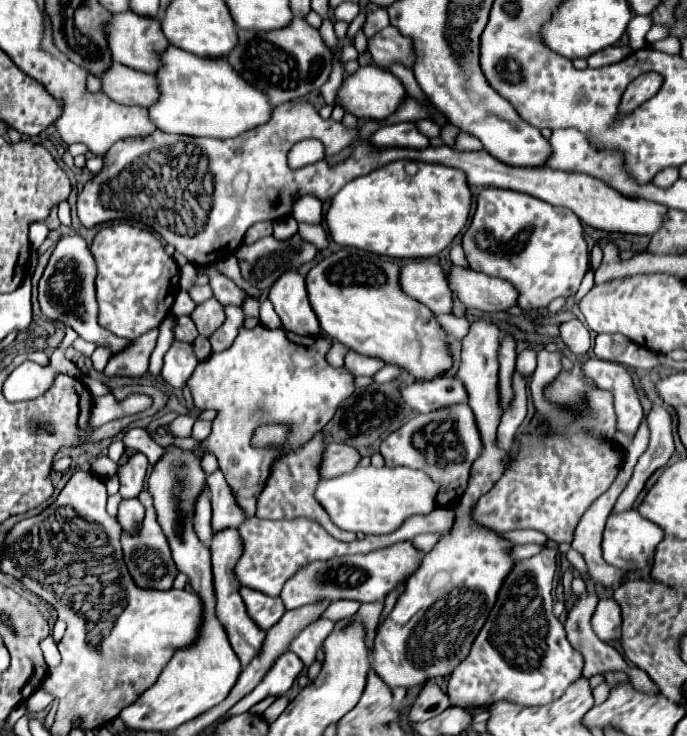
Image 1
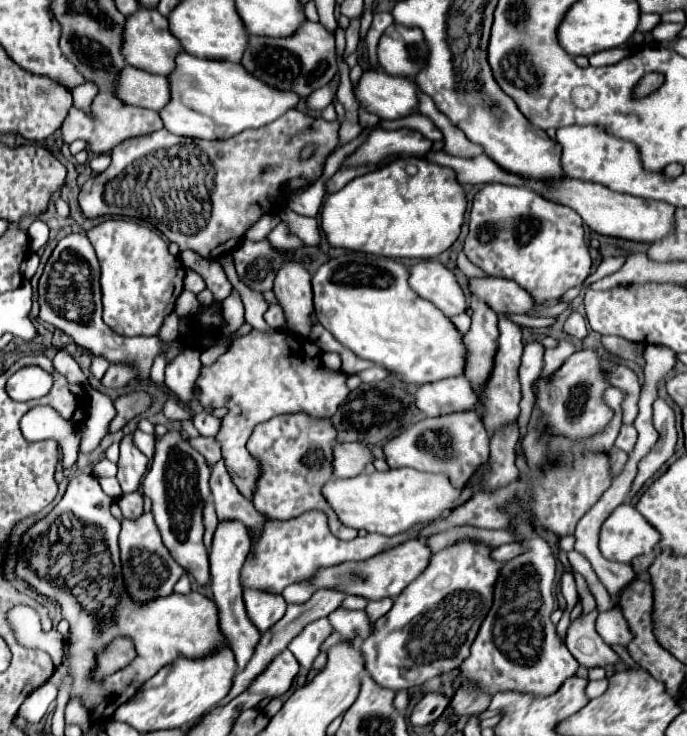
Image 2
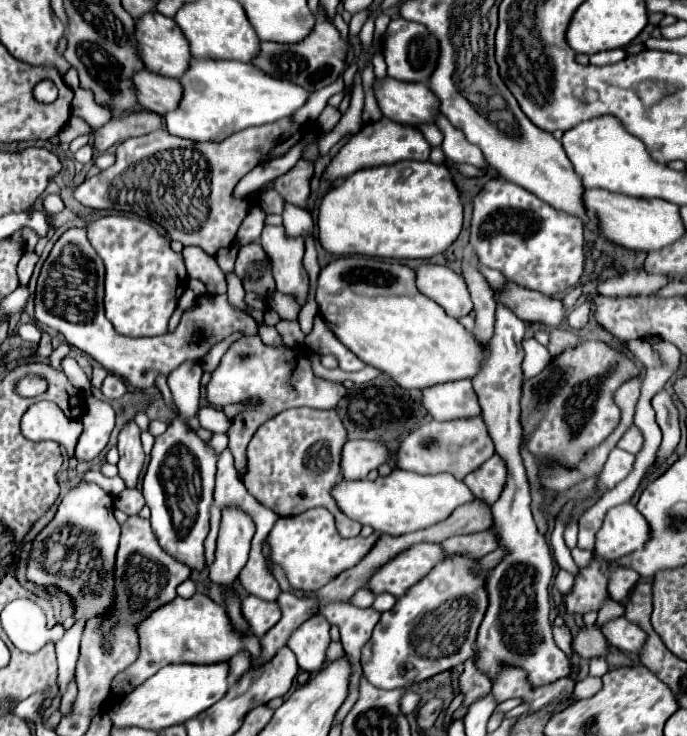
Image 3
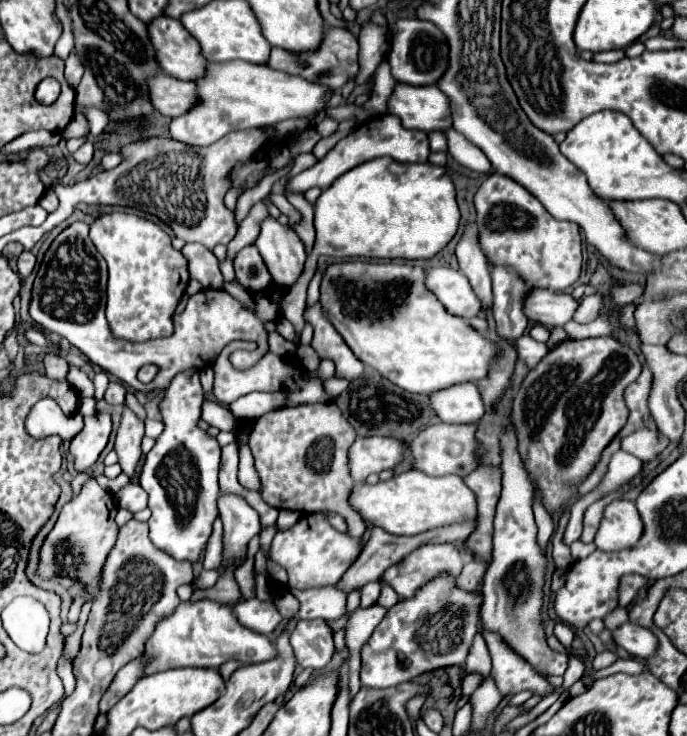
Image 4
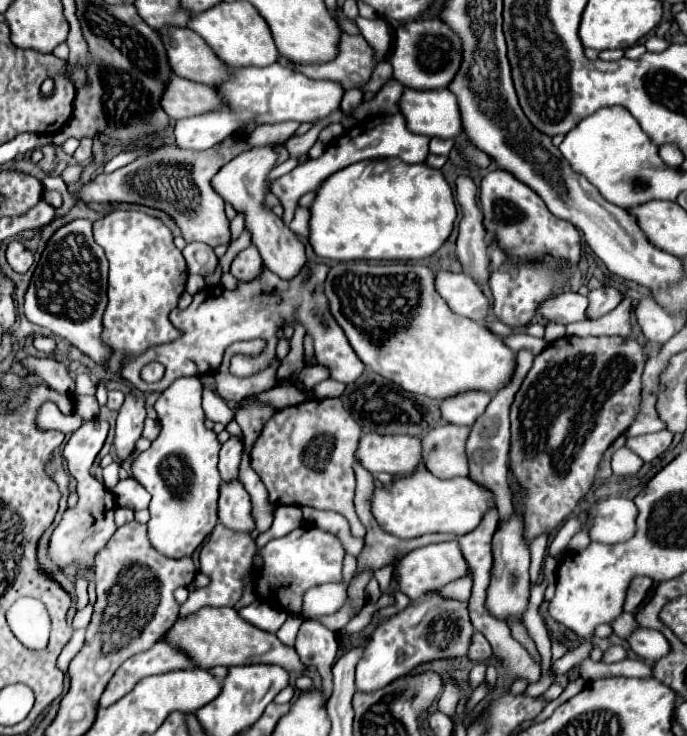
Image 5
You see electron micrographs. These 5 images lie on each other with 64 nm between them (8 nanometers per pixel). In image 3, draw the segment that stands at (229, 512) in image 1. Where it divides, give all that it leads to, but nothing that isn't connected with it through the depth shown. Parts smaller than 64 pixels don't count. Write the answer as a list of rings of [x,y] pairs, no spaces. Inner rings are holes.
[[[224,450],[218,458],[216,464],[216,488],[214,488],[214,504],[224,508],[224,506],[236,506],[242,512],[246,512],[256,526],[254,532],[254,546],[260,544],[260,552],[262,552],[262,542],[266,540],[272,524],[276,522],[276,514],[268,508],[264,508],[254,496],[248,494],[246,486],[242,484],[242,480],[236,476],[236,468],[232,464],[232,454],[228,450]]]

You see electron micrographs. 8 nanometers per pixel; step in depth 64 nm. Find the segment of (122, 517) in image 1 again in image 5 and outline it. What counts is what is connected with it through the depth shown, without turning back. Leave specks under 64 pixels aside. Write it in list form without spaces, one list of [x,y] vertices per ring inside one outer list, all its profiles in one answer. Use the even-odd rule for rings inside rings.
[[[134,478],[120,480],[112,492],[116,496],[116,504],[122,508],[130,508],[130,510],[148,508],[150,496],[148,496],[146,488],[140,488],[140,484],[136,484]]]

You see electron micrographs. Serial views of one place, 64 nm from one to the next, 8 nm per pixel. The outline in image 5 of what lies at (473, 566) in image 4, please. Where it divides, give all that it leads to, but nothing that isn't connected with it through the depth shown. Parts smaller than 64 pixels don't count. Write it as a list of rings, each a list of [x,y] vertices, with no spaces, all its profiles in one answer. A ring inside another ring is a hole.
[[[469,570],[467,577],[463,577],[448,583],[446,586],[442,587],[439,591],[444,598],[468,601],[473,586],[473,575],[472,570]]]

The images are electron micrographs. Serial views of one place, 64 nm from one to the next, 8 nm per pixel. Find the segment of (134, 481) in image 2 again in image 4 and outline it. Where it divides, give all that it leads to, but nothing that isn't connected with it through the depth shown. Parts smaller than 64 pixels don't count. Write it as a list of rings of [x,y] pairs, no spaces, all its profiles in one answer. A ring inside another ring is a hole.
[[[126,408],[122,414],[118,434],[116,434],[114,450],[118,452],[118,458],[120,458],[118,464],[122,466],[122,472],[128,478],[136,474],[138,462],[142,458],[142,448],[140,448],[142,436],[144,436],[144,422],[140,422],[136,414],[130,408]]]

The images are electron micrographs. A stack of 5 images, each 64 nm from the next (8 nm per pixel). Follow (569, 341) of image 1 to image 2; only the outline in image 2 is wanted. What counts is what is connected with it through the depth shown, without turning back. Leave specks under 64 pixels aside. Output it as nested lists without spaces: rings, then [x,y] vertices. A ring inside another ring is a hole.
[[[572,312],[568,316],[568,320],[564,322],[564,332],[576,340],[576,342],[582,342],[586,336],[588,336],[588,328],[586,328],[586,320],[584,316],[580,316],[578,312]]]

